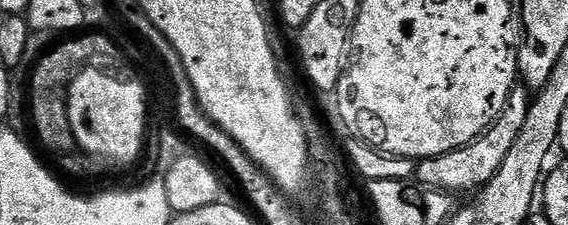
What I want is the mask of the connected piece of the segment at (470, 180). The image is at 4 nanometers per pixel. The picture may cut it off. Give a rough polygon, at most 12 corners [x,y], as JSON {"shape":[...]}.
{"shape":[[517,85],[479,138],[418,160],[414,178],[448,193],[486,187],[513,149],[532,96]]}

